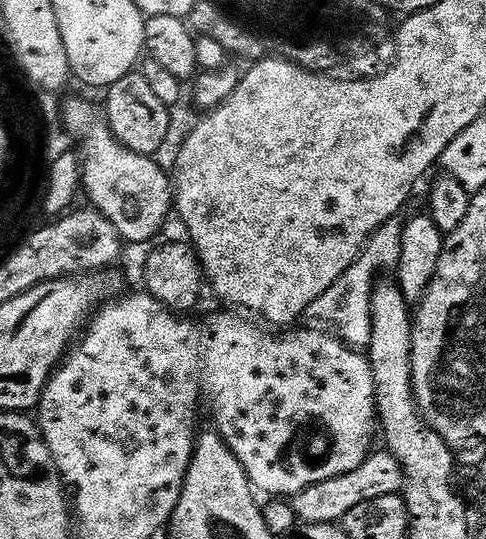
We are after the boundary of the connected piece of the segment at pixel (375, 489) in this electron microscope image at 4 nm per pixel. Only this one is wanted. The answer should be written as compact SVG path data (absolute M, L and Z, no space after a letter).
M388 451L371 452L369 457L356 467L356 471L348 471L348 475L336 475L336 479L324 479L324 483L316 483L304 491L293 494L294 513L299 522L312 523L341 523L344 515L352 511L352 507L360 507L368 499L380 499L383 495L399 495L406 488L406 472L400 463Z

